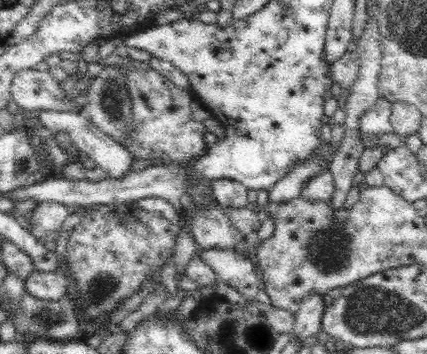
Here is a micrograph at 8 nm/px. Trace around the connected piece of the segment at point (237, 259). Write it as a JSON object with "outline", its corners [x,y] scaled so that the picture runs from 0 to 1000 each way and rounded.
{"outline":[[[480,706],[468,723],[511,785],[553,816],[583,859],[607,845],[611,797],[595,768],[593,740],[550,706]]]}

